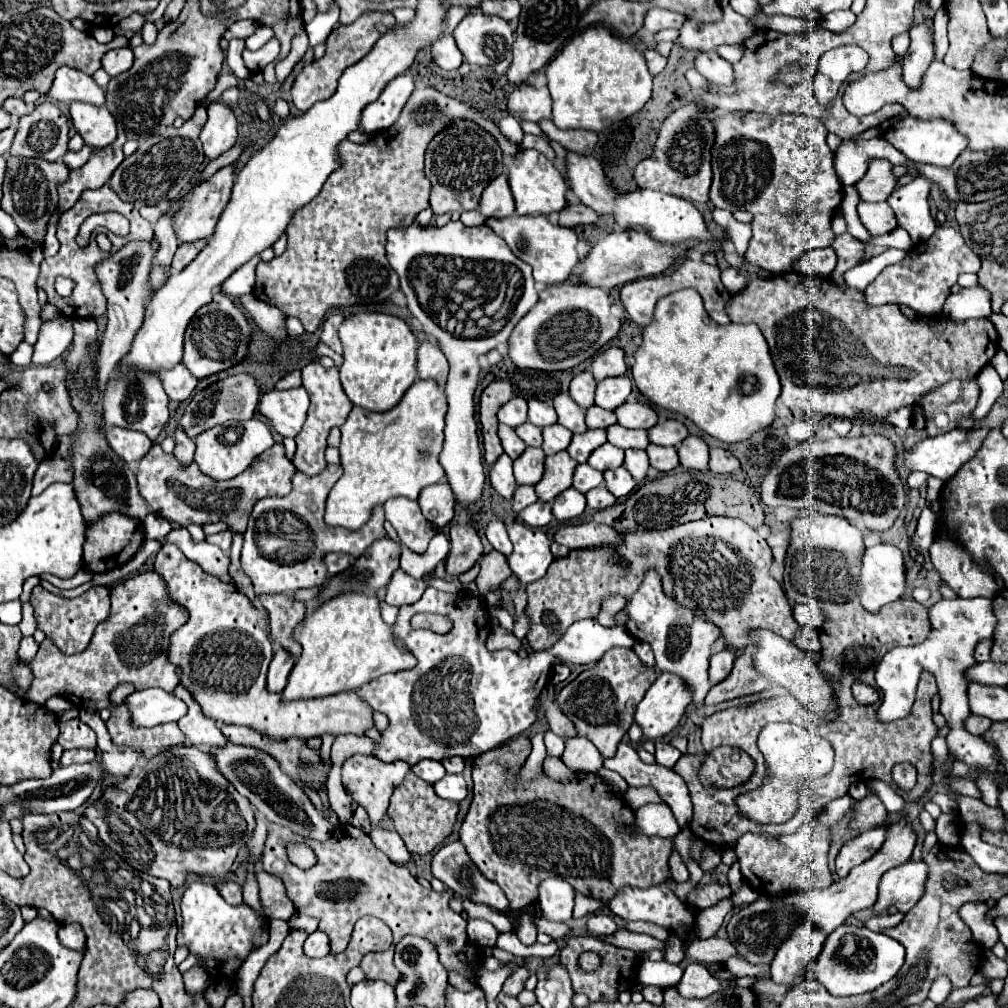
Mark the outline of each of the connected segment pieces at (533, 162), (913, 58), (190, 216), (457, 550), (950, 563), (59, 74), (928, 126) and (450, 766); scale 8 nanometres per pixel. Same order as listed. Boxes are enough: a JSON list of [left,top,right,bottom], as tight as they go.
[[508,149,566,215],[902,23,934,89],[174,163,236,241],[446,525,484,577],[930,533,998,599],[46,67,104,105],[886,115,966,167],[442,757,464,773]]

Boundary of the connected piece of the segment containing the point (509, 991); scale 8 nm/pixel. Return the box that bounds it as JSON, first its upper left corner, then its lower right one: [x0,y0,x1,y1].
[502,967,528,996]

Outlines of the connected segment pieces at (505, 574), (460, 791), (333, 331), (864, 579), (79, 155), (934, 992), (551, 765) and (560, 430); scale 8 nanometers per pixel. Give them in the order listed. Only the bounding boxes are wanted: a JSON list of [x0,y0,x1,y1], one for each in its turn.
[[476,551,512,595],[434,775,468,803],[320,315,344,355],[860,543,904,611],[64,145,92,169],[928,975,952,1005],[543,756,574,781],[542,423,572,455]]

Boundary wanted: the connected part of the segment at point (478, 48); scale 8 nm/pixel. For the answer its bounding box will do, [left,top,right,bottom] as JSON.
[454,11,514,65]

